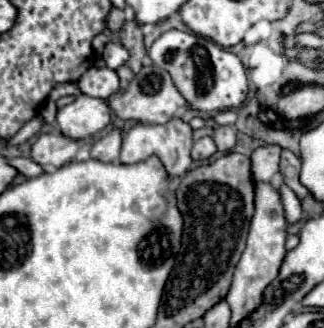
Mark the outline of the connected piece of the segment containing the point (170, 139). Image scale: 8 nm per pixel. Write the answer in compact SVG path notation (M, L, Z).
M171 118L167 124L161 124L161 126L157 126L157 124L135 124L123 136L121 162L123 164L135 164L135 162L141 162L141 160L155 154L155 156L159 156L159 160L167 168L169 178L177 178L177 176L183 176L191 166L191 156L189 156L191 146L193 146L193 130L181 118Z

